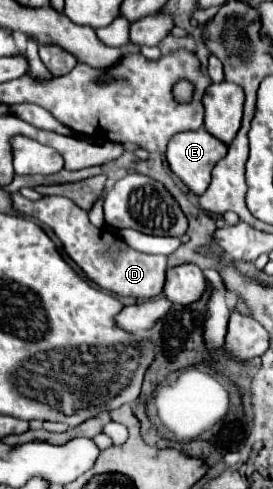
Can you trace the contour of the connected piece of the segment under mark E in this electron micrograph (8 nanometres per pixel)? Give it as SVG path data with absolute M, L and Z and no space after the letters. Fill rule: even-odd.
M206 128L172 136L166 150L166 160L172 172L194 192L202 194L210 186L210 172L228 152L228 146L214 140Z

